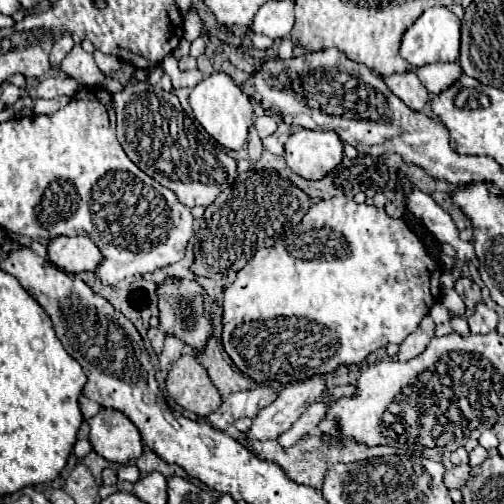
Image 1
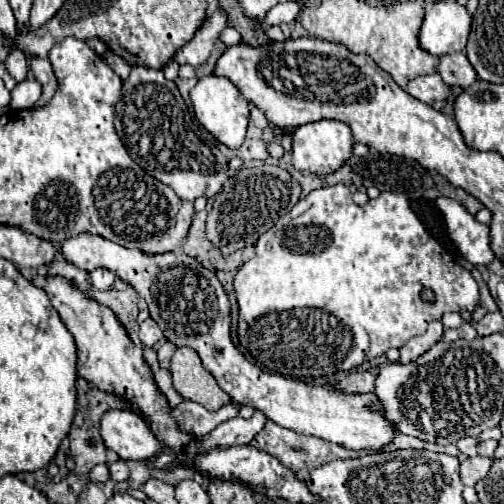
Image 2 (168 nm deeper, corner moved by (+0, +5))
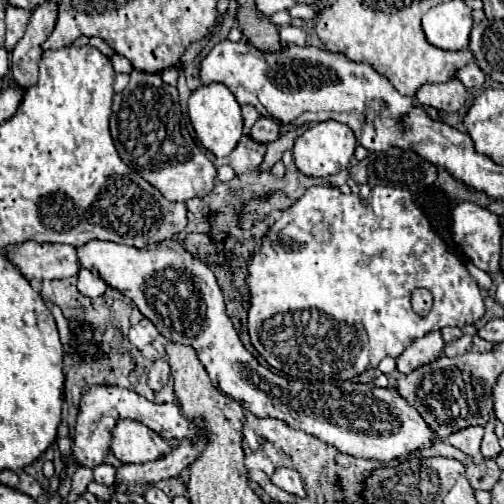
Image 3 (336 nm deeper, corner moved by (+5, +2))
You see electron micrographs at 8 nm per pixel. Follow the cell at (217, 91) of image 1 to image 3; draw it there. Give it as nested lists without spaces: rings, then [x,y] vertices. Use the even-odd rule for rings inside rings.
[[[208,84],[200,86],[196,92],[192,92],[188,100],[188,116],[194,126],[196,138],[202,142],[206,150],[210,150],[216,158],[228,156],[238,140],[242,138],[242,114],[240,104],[236,102],[234,94],[224,84]]]

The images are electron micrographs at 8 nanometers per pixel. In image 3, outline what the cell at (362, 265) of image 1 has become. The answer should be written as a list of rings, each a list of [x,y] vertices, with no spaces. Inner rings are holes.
[[[312,186],[304,192],[302,198],[298,198],[288,210],[282,212],[282,216],[270,226],[262,248],[256,252],[252,258],[252,264],[248,266],[248,286],[252,292],[250,298],[250,310],[248,310],[248,330],[250,330],[250,340],[254,348],[266,358],[266,362],[276,368],[278,372],[298,378],[298,380],[308,380],[308,382],[318,382],[318,380],[352,380],[360,376],[366,368],[376,368],[382,358],[392,356],[398,358],[414,340],[422,338],[424,334],[432,330],[442,330],[444,326],[458,326],[464,328],[468,324],[476,324],[484,316],[484,296],[486,292],[476,284],[476,280],[470,276],[466,270],[464,262],[458,260],[452,252],[448,252],[444,240],[432,230],[428,218],[424,212],[414,204],[412,194],[404,188],[392,188],[392,186],[376,186],[372,188],[370,196],[364,200],[360,194],[342,194],[334,186]],[[416,288],[428,288],[432,292],[432,310],[428,316],[418,316],[412,306],[410,306],[410,294]]]

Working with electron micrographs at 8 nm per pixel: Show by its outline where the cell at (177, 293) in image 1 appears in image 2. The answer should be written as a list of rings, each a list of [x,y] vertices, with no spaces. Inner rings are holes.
[[[79,233],[77,237],[69,237],[61,243],[61,253],[63,257],[77,265],[83,271],[93,271],[97,267],[107,267],[111,271],[115,271],[125,283],[129,283],[149,305],[149,313],[151,319],[161,327],[163,335],[173,341],[177,347],[191,347],[199,353],[203,367],[215,377],[215,381],[219,383],[219,387],[231,395],[233,401],[249,405],[253,409],[263,411],[271,421],[275,421],[281,427],[293,429],[297,433],[303,435],[313,435],[337,445],[343,445],[347,449],[375,449],[379,451],[383,445],[387,445],[393,435],[395,429],[391,427],[391,423],[387,419],[381,417],[379,407],[377,407],[377,397],[373,393],[365,393],[365,395],[343,395],[339,391],[335,391],[333,387],[313,387],[295,379],[285,379],[279,373],[263,373],[259,367],[255,367],[249,359],[245,359],[237,347],[231,341],[231,333],[229,333],[229,325],[231,325],[231,317],[229,317],[229,301],[227,301],[227,293],[223,291],[215,271],[203,267],[197,259],[187,257],[185,253],[163,253],[163,255],[145,255],[137,249],[125,249],[109,239],[103,239],[99,235],[91,235],[91,233]]]

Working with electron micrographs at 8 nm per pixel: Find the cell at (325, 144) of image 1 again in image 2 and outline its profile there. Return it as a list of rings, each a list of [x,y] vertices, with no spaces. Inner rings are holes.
[[[317,121],[309,125],[301,125],[293,131],[293,167],[297,171],[307,171],[313,175],[329,175],[337,171],[351,157],[351,129],[343,121]]]

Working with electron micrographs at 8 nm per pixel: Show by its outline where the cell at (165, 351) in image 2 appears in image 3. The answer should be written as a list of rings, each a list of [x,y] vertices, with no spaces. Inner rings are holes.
[[[162,358],[156,360],[152,370],[150,370],[150,374],[148,374],[148,386],[154,392],[158,392],[158,390],[162,390],[166,386],[168,378],[170,378],[170,366],[168,366],[168,362],[162,360]]]

